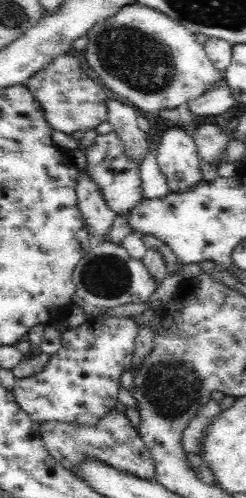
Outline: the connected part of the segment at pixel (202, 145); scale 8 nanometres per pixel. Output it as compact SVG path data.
M203 118L189 132L196 144L200 160L207 160L211 164L221 162L219 158L225 152L229 139L220 126L215 126Z

